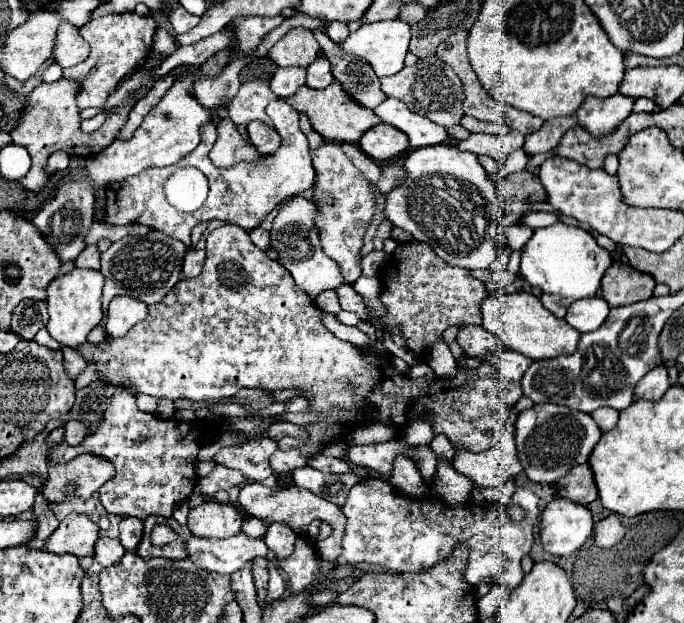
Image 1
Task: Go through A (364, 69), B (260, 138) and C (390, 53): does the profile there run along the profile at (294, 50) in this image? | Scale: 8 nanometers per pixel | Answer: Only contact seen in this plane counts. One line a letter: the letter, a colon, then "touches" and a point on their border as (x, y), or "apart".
A: touches (317, 43)
B: apart
C: apart

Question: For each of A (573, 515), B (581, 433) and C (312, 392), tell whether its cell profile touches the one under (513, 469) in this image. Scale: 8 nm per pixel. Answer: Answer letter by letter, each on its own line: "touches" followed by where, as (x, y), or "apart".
A: apart
B: touches (515, 444)
C: touches (492, 446)

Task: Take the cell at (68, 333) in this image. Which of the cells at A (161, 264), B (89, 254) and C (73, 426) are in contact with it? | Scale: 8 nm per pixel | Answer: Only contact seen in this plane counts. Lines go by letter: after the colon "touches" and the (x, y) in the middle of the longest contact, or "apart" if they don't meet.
A: touches (102, 287)
B: touches (86, 269)
C: apart

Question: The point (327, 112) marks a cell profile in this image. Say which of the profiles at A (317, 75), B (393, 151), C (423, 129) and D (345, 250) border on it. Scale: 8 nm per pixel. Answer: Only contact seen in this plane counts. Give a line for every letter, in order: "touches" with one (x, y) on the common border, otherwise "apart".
A: touches (318, 88)
B: touches (367, 130)
C: touches (375, 115)
D: touches (333, 140)

